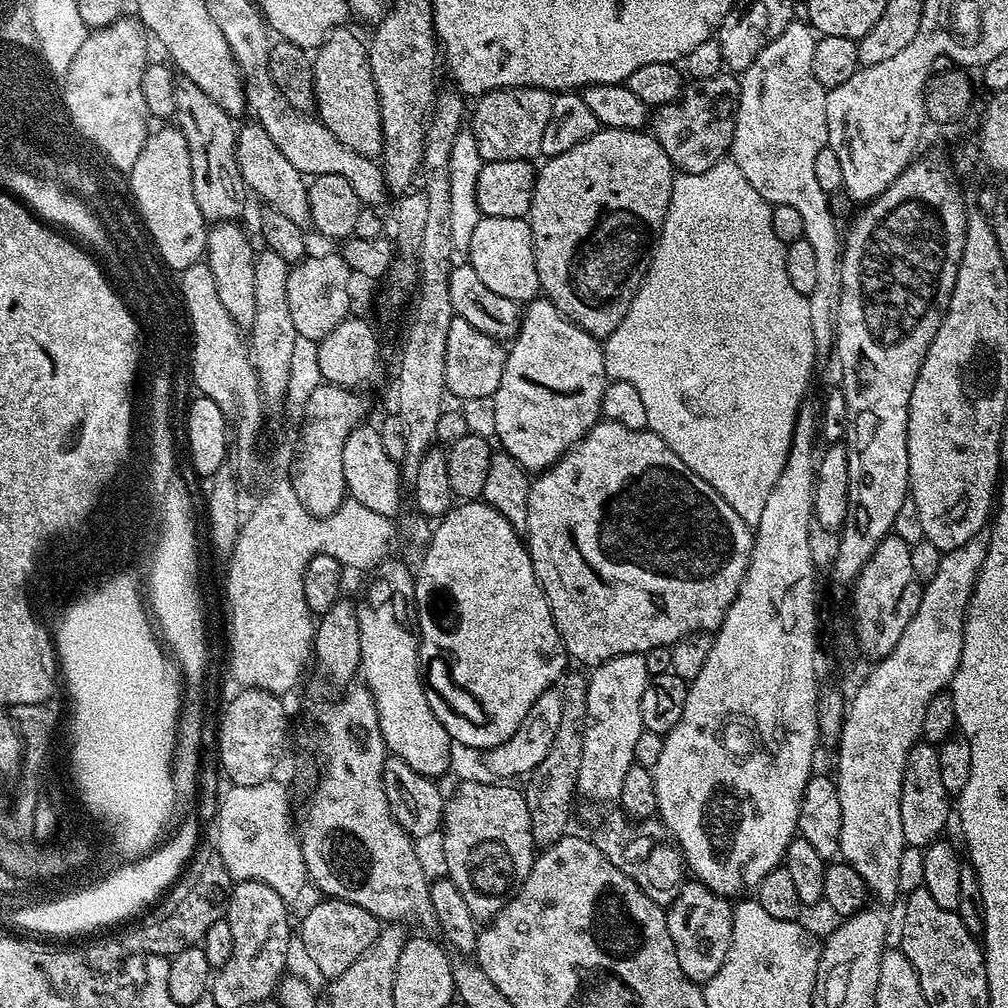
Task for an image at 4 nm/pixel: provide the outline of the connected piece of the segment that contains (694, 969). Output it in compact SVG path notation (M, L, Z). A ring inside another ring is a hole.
M695 878L689 879L678 898L667 905L668 929L670 938L674 938L674 954L678 954L678 966L682 966L682 974L694 983L703 985L714 978L714 974L718 974L730 950L732 910L729 897L711 892Z

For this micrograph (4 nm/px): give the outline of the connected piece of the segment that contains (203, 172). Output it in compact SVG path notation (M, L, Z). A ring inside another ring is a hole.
M177 79L174 94L175 127L186 138L190 150L190 174L194 178L194 199L209 222L236 222L244 212L246 187L236 157L237 125L214 98L198 90L194 82ZM234 124L234 125L232 125Z

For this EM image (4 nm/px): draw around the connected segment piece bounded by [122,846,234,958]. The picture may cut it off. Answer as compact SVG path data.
M197 847L159 903L149 907L124 928L129 927L122 937L124 949L142 956L171 958L182 954L182 950L197 947L203 941L206 930L210 930L214 922L225 919L233 883L231 874L226 870L226 862L222 862L216 847Z

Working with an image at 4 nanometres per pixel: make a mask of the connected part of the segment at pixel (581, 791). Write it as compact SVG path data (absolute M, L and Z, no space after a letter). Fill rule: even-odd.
M623 652L620 656L604 660L591 669L586 694L582 766L578 766L576 788L580 800L593 800L596 804L604 804L607 800L619 801L622 786L630 780L627 771L636 763L634 746L638 746L638 738L646 730L642 722L642 693L645 692L649 679L646 662L639 652Z

